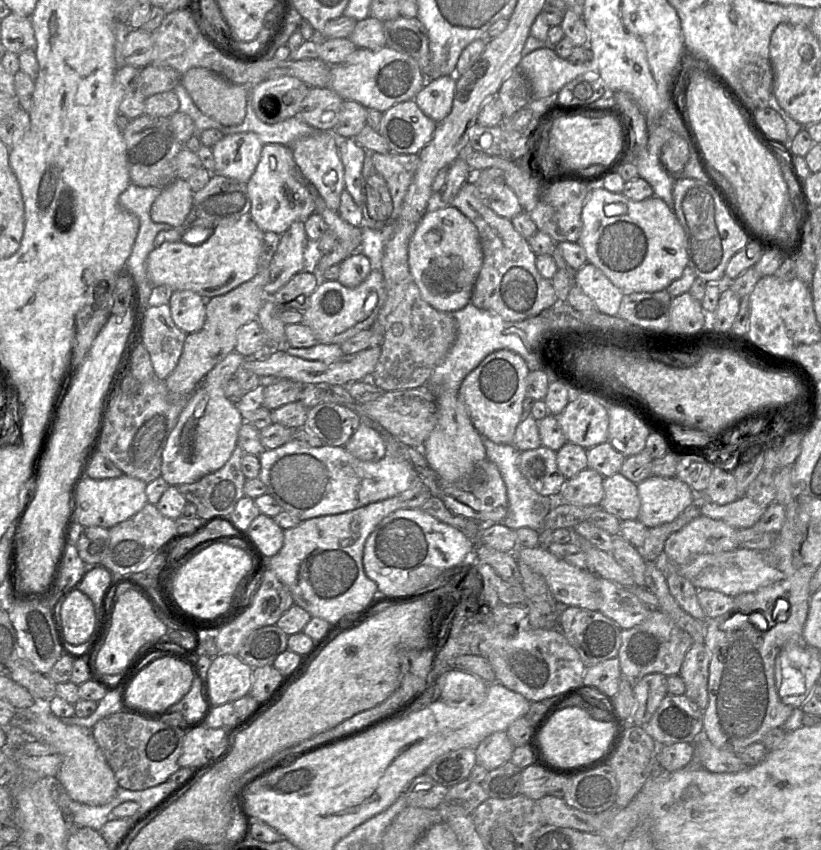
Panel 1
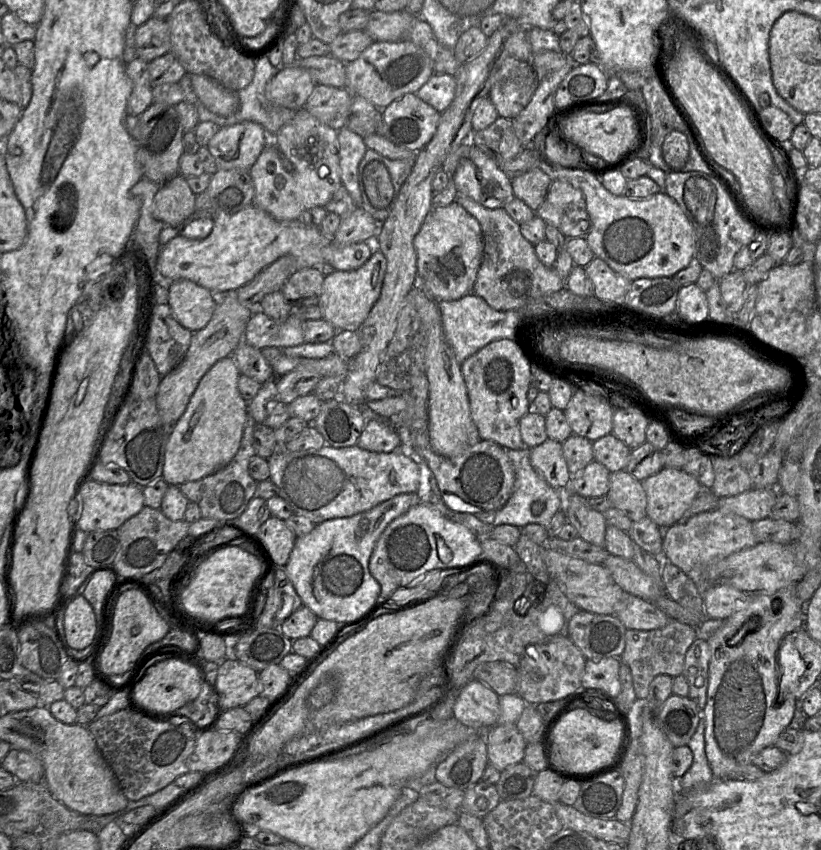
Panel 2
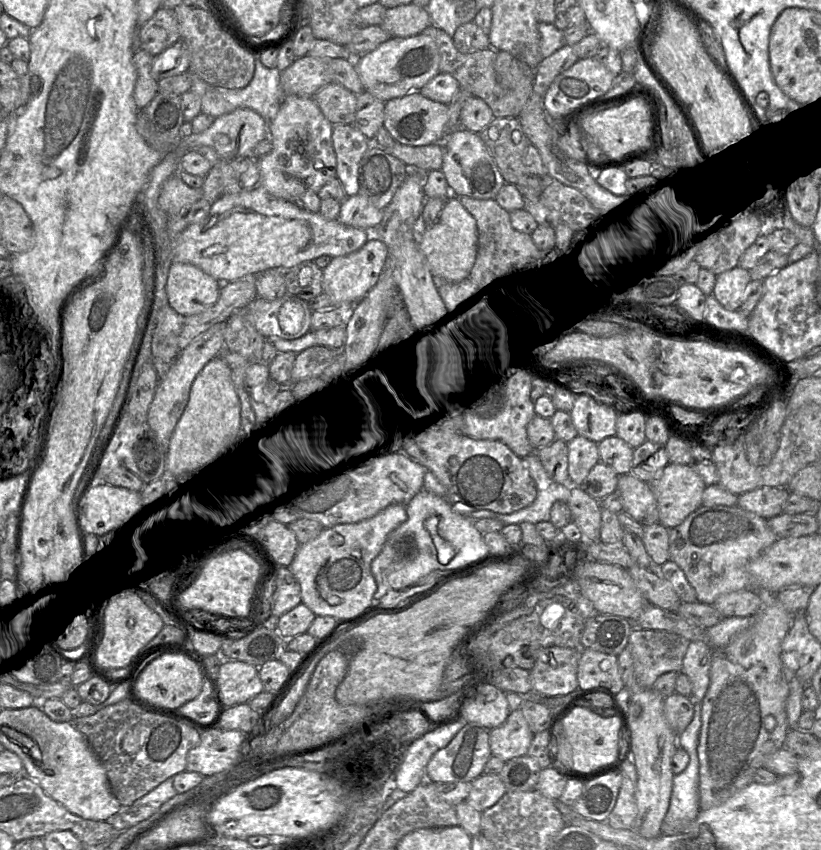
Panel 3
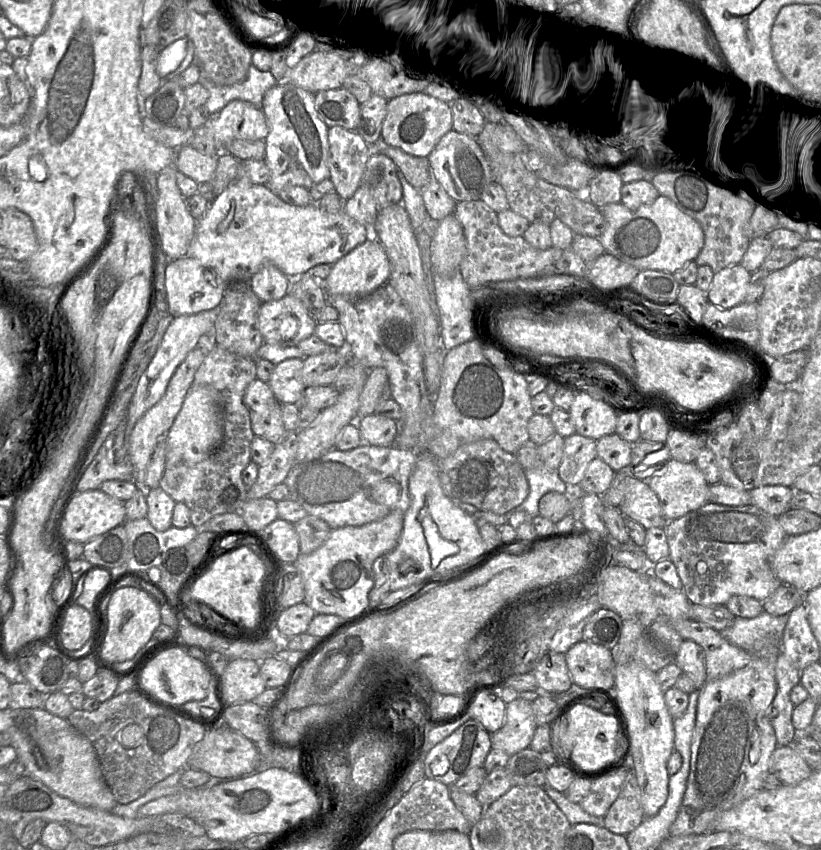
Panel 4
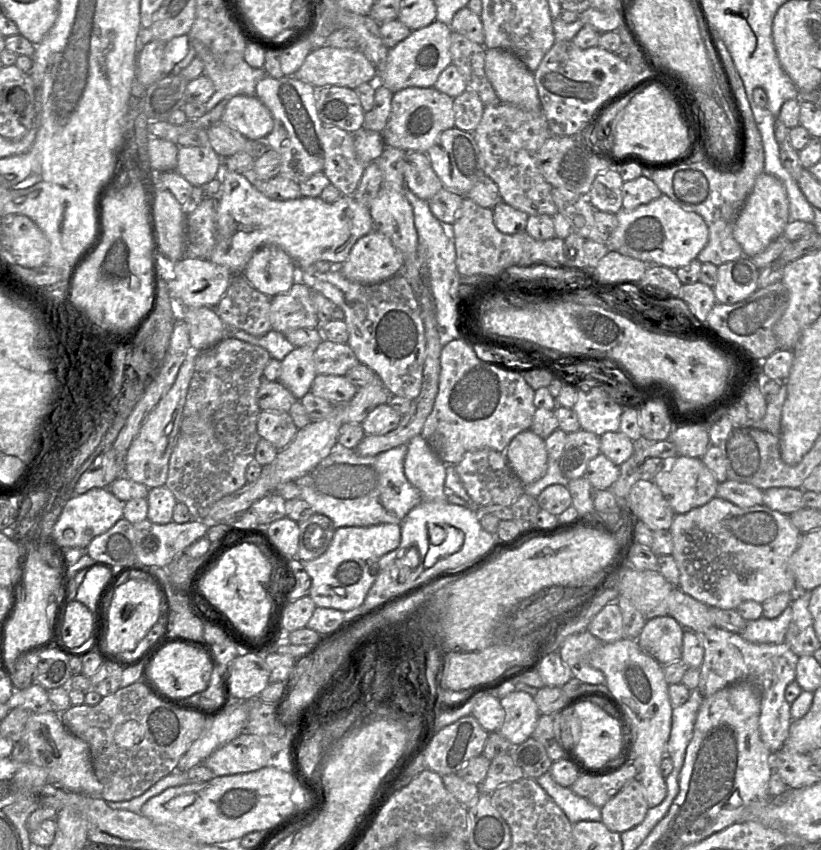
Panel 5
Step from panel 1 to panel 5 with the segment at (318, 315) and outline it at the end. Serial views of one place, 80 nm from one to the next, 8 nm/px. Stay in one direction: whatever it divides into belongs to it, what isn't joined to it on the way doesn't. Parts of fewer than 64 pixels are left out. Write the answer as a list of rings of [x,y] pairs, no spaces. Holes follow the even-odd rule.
[[[374,230],[357,240],[348,258],[342,263],[340,271],[349,280],[370,285],[385,281],[400,273],[404,264],[403,255],[394,247],[391,240]]]

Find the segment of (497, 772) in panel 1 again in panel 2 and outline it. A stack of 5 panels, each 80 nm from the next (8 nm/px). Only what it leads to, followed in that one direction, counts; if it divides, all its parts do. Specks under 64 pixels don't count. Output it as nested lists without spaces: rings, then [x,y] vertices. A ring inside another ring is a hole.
[[[524,762],[507,766],[501,771],[500,778],[495,784],[500,801],[523,799],[532,795],[537,773]]]

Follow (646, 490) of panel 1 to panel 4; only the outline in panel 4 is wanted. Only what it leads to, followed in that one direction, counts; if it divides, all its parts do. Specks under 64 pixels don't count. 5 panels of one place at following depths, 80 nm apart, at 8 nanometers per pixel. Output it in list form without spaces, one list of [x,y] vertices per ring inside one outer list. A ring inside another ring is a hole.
[[[671,458],[648,480],[648,484],[657,495],[668,521],[678,519],[709,501],[710,485],[695,463]]]

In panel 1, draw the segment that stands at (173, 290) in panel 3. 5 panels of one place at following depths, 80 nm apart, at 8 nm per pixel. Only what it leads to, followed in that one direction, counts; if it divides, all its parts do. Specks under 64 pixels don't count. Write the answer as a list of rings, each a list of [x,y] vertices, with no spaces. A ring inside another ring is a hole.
[[[190,290],[173,291],[168,304],[175,325],[187,335],[200,331],[206,321],[207,300]]]

